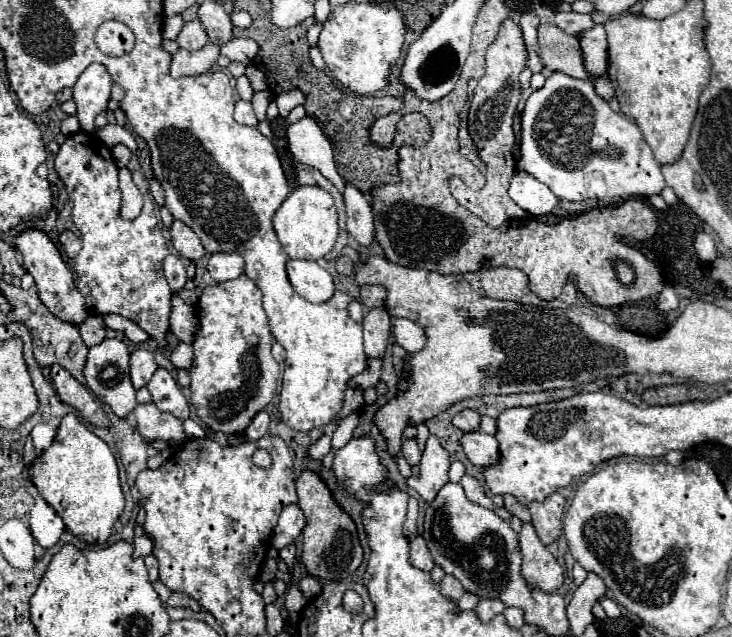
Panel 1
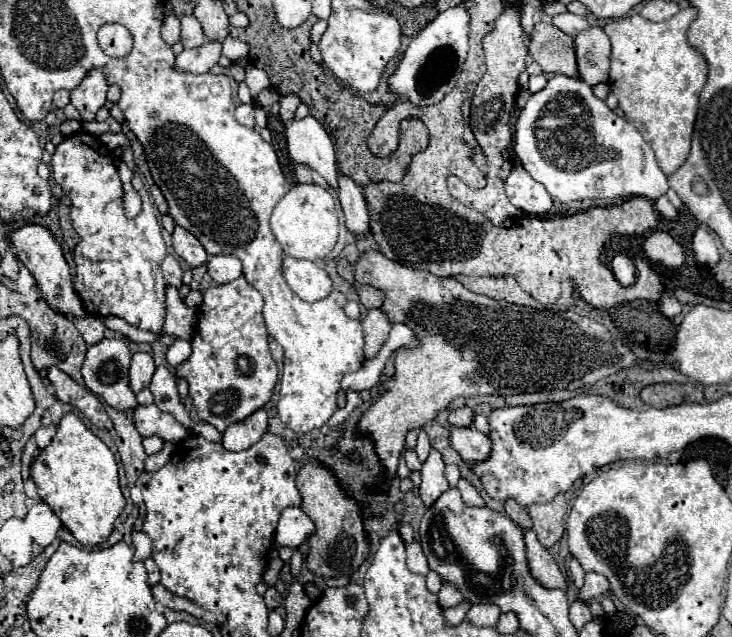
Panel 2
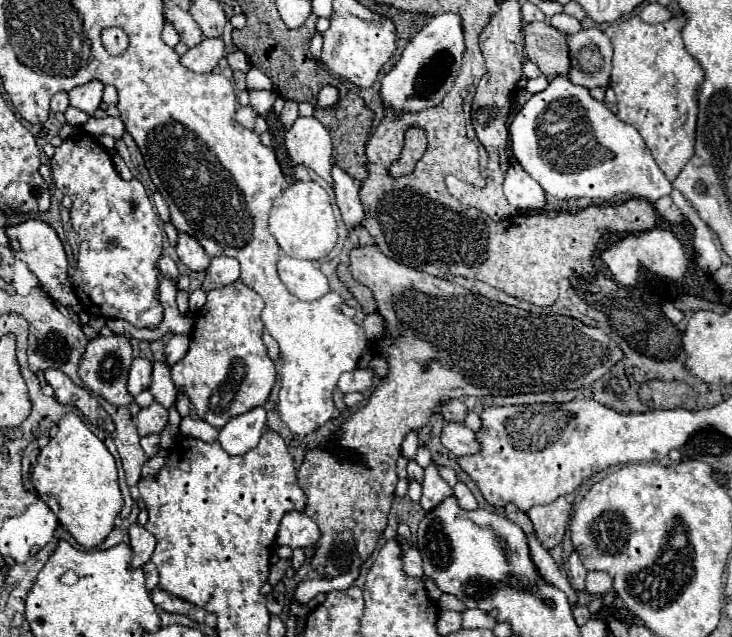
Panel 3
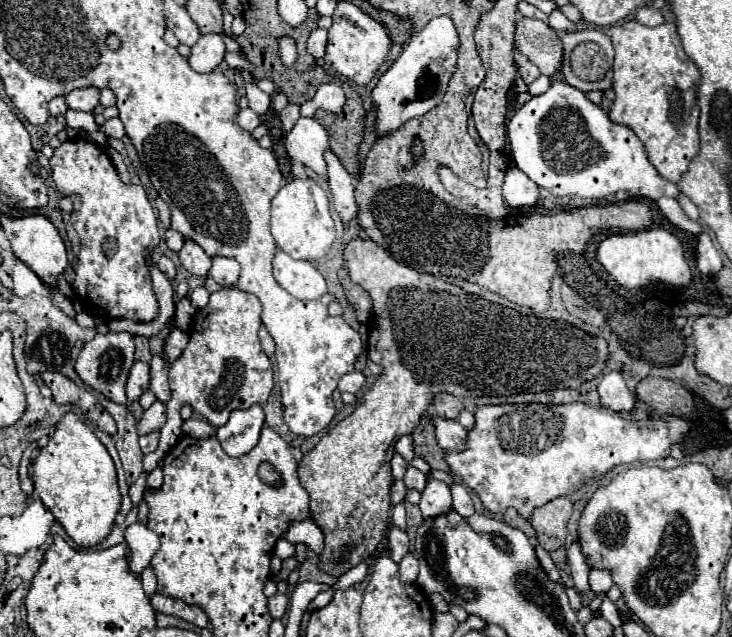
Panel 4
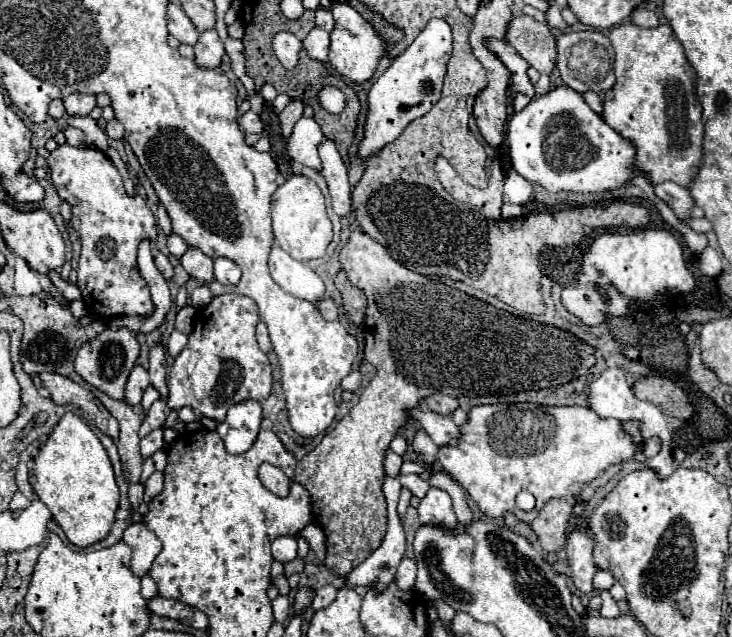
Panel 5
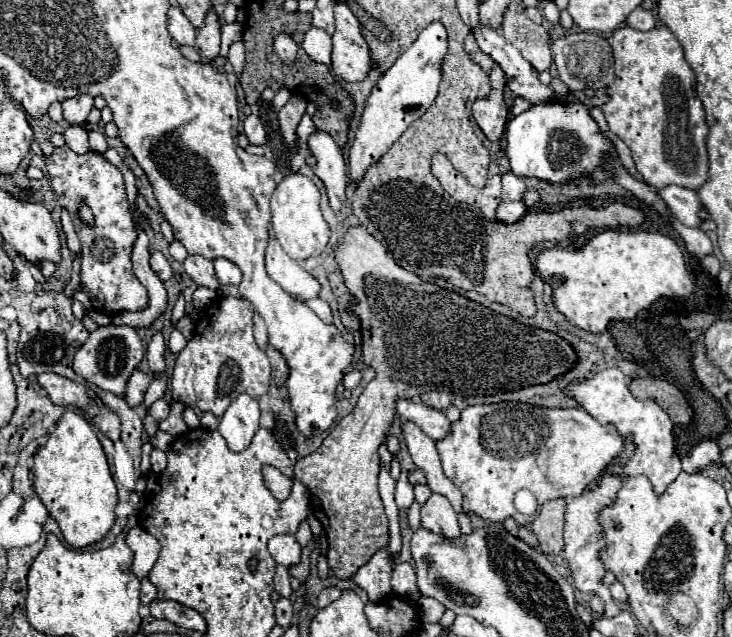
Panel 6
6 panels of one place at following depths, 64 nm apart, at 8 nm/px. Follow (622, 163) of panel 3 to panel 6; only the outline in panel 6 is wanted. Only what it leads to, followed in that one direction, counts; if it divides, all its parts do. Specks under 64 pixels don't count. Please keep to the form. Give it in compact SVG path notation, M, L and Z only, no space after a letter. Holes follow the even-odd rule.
M572 92L544 104L534 104L514 116L506 126L506 142L506 156L516 176L530 176L558 186L572 184L578 178L588 178L598 186L612 178L606 158L616 156L616 146ZM664 186L658 190L658 194L662 196L662 200L668 204L670 212L686 226L690 228L698 228L700 226L700 218L698 218L698 208L700 208L700 200L696 196L694 190L682 188L682 186Z

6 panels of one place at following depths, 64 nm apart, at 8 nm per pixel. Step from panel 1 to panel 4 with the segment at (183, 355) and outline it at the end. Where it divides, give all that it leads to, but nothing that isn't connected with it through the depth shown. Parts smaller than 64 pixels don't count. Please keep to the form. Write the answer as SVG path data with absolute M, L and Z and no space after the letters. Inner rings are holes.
M174 328L170 332L170 336L168 336L168 340L166 340L166 348L164 348L166 358L170 362L174 362L176 358L180 358L180 354L184 352L186 346L188 346L188 334L182 332L182 330L178 330L178 328Z

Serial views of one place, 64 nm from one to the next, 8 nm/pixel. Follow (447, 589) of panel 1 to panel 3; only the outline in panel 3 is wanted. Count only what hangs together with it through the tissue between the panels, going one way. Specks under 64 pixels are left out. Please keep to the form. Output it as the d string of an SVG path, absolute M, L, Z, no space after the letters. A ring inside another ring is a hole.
M446 592L440 596L438 606L442 610L456 610L456 612L464 612L464 604L460 604L460 600L456 600L456 596L448 596Z

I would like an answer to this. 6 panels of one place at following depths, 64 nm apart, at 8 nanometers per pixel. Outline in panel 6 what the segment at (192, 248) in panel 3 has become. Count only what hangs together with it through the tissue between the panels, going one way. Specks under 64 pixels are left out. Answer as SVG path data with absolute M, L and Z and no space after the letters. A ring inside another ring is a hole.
M190 254L190 256L186 256L182 266L184 266L186 274L198 286L206 286L206 288L212 288L212 290L218 288L218 280L216 280L216 274L214 274L212 260L208 260L204 256L198 256L198 254Z

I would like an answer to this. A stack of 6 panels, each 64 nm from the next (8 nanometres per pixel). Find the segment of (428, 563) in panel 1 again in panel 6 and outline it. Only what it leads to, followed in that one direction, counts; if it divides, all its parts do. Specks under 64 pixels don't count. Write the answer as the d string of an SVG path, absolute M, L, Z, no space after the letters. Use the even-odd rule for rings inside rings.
M400 562L394 568L392 590L396 594L406 596L406 598L412 598L412 600L418 600L420 598L420 592L416 588L416 572L414 572L414 568L408 562Z

